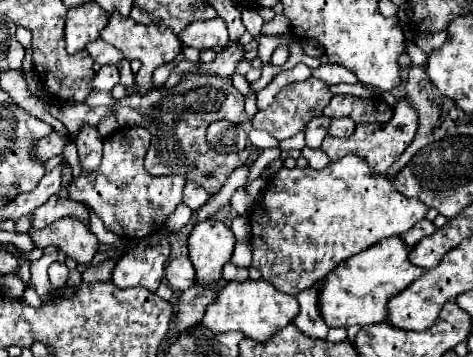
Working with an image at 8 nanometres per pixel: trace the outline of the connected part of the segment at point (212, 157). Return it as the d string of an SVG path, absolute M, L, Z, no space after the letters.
M188 73L168 93L154 89L148 95L134 93L122 101L114 101L110 93L92 91L84 101L54 99L50 103L50 115L62 121L72 137L80 131L80 125L98 125L98 121L108 113L114 113L122 127L146 127L152 133L152 143L146 153L144 167L154 177L184 173L188 179L200 183L210 195L216 195L228 175L248 159L248 151L220 155L206 141L206 129L210 121L248 121L244 111L244 97L232 85L232 77Z

